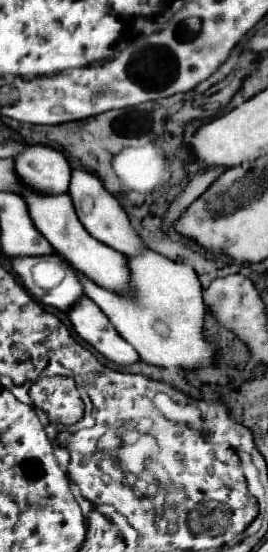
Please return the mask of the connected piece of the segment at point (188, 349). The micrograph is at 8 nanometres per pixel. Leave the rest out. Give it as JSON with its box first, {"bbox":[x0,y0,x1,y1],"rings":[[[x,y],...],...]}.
{"bbox":[76,249,214,369],"rings":[[[144,249],[142,255],[128,257],[128,269],[130,269],[130,291],[128,293],[114,293],[110,289],[104,289],[96,285],[92,279],[84,277],[80,271],[76,271],[86,297],[90,297],[102,313],[112,321],[116,331],[138,351],[140,359],[158,365],[158,367],[178,367],[178,369],[196,369],[204,363],[208,363],[214,357],[214,351],[206,343],[202,335],[202,325],[204,325],[204,313],[206,305],[202,299],[202,287],[196,277],[196,271],[186,265],[186,263],[176,263],[170,261],[168,257],[154,253],[150,249]]]}

